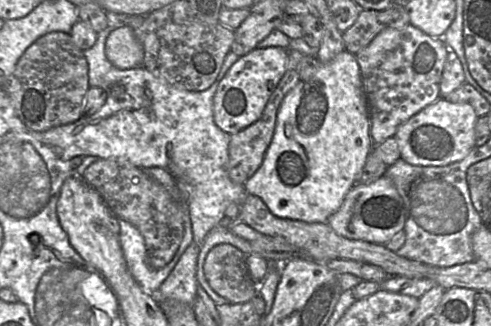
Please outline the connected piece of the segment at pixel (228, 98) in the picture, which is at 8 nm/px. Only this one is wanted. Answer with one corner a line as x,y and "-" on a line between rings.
283,47
255,48
239,59
219,83
213,100
215,124
224,132
235,134
259,120
286,71
288,49

